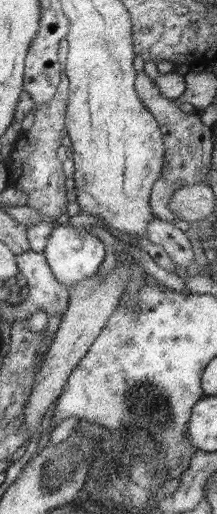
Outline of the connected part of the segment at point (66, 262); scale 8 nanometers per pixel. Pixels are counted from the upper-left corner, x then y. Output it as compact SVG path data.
M66 222L56 225L43 251L54 277L67 288L96 274L107 252L106 245L86 229Z

